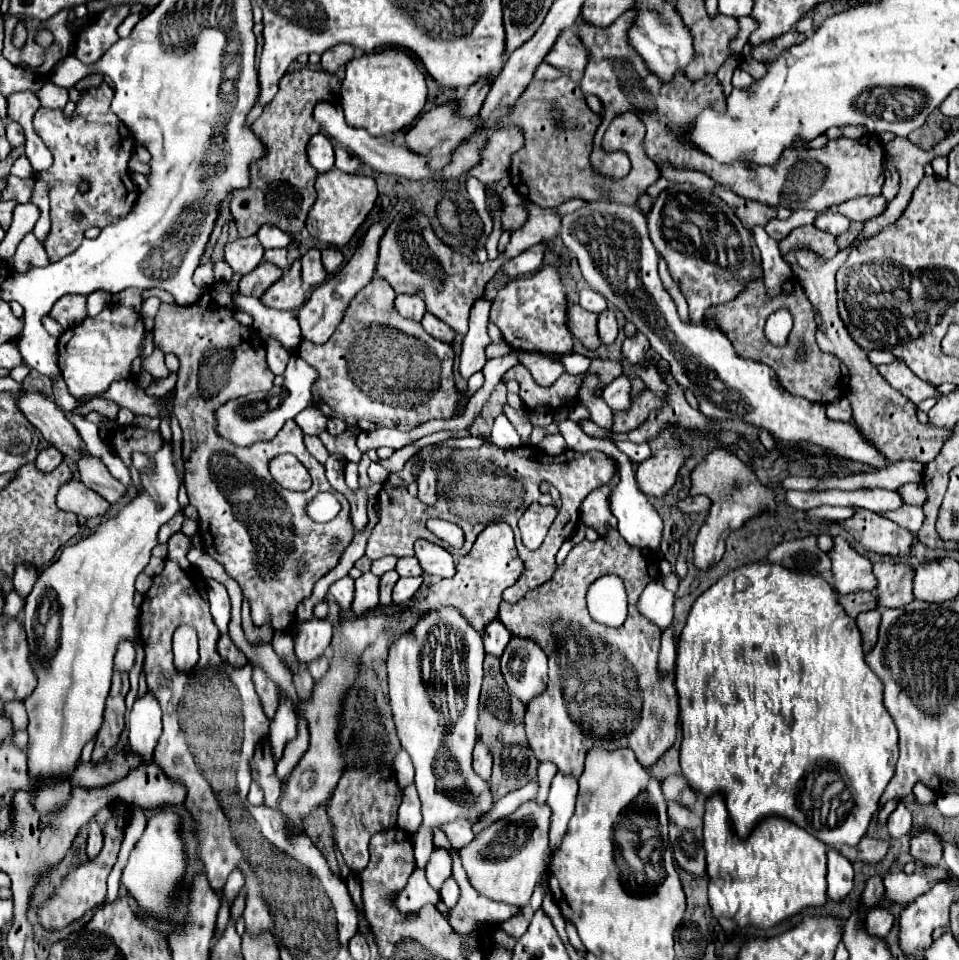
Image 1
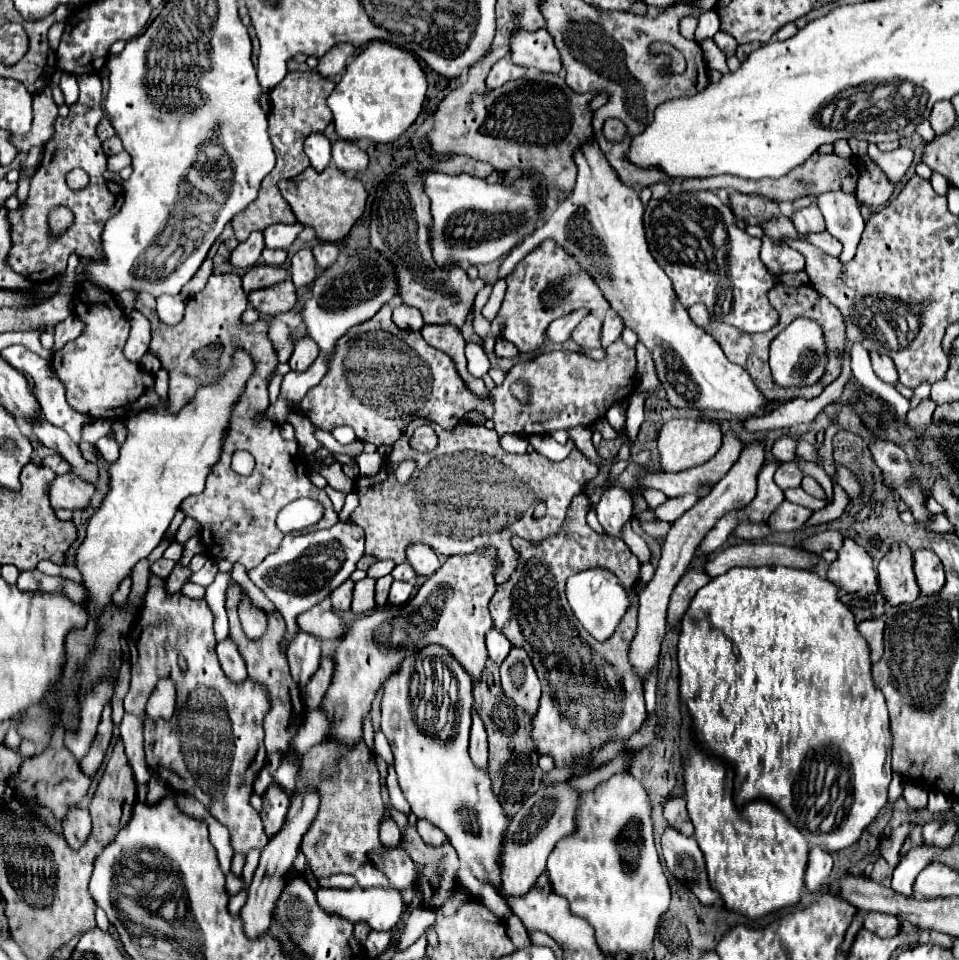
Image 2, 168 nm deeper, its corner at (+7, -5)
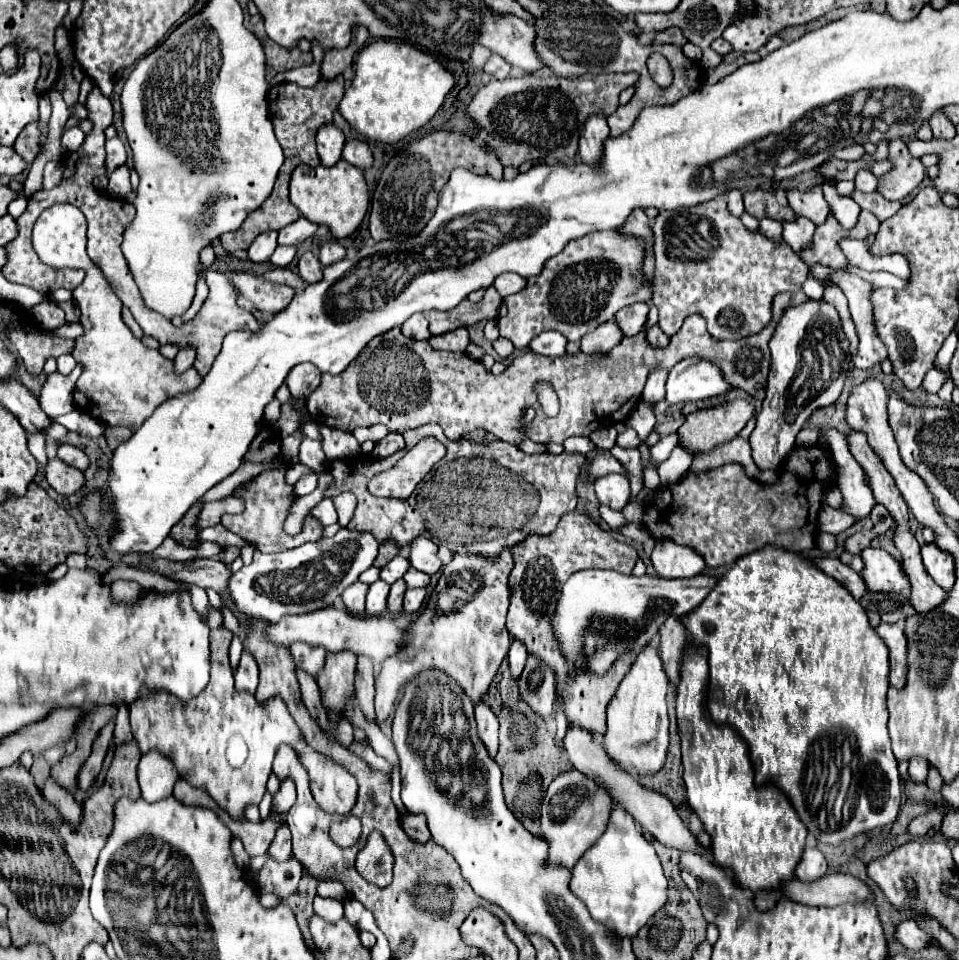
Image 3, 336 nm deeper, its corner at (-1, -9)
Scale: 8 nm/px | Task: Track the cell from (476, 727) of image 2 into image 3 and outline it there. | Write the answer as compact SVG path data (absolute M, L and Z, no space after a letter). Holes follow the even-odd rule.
M481 701L475 707L475 719L477 719L477 729L479 729L481 741L485 743L489 755L495 757L497 755L497 729L499 729L499 723L497 723L495 713L491 711L489 705L485 705Z

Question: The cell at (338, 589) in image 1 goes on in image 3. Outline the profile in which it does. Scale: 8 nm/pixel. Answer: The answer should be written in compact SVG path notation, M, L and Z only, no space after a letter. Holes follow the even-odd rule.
M353 583L351 587L345 589L345 593L341 595L345 607L353 613L353 615L365 615L365 595L367 595L369 585L367 583Z

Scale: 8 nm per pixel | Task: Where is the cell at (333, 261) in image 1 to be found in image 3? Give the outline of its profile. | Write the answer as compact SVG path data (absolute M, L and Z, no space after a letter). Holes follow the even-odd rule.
M327 241L319 251L321 265L329 265L335 261L341 261L345 257L345 247L339 241Z

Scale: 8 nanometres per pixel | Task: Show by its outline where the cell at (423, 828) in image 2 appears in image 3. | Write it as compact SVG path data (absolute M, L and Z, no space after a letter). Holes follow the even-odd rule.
M399 813L399 821L401 821L401 827L409 839L413 839L417 843L427 843L431 839L429 829L427 829L427 819L423 813L419 813L419 815Z

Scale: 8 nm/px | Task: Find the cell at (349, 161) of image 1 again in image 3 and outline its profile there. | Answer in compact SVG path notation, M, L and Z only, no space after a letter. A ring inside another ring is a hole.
M349 139L343 147L343 159L359 169L369 169L371 163L373 163L373 157L371 157L371 149L367 147L365 141L361 139Z

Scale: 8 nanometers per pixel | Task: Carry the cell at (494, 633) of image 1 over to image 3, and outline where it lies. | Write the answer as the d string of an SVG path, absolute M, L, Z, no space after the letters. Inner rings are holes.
M513 641L511 649L509 649L509 663L511 663L511 675L517 679L525 667L525 661L527 661L527 649L523 643L519 641Z

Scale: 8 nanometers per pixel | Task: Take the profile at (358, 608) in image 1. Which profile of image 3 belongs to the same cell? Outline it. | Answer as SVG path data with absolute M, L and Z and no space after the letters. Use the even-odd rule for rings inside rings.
M375 581L367 593L367 615L383 615L387 611L389 585L385 581Z

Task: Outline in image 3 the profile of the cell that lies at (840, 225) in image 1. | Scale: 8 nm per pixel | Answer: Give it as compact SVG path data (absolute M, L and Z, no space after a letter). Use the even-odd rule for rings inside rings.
M817 185L807 191L789 189L787 201L797 215L811 219L815 225L821 225L829 215L829 203L825 201L821 187L817 187Z

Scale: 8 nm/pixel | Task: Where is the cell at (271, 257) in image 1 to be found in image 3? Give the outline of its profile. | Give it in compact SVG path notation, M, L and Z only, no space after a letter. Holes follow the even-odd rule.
M277 247L275 253L271 255L271 263L275 267L287 267L287 265L291 265L291 261L295 257L295 251L297 251L295 247Z

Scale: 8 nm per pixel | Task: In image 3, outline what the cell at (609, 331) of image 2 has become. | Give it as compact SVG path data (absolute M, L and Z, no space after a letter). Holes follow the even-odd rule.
M633 303L629 307L623 307L617 315L615 315L615 321L617 325L621 327L621 331L631 337L631 335L637 335L639 331L643 331L645 327L645 321L647 321L647 313L649 313L649 307L647 303Z

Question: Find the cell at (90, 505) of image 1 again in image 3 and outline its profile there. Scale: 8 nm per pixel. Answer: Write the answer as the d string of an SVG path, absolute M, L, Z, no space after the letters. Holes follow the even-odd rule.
M53 457L47 461L45 479L59 495L65 495L65 497L77 493L85 483L83 473L79 469L63 463L59 457Z

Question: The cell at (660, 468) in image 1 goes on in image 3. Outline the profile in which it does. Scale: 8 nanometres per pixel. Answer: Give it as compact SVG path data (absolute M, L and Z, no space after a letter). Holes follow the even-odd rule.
M741 399L711 409L699 409L687 415L687 421L677 431L681 447L689 453L711 451L715 445L737 437L751 417L755 417L755 407Z

